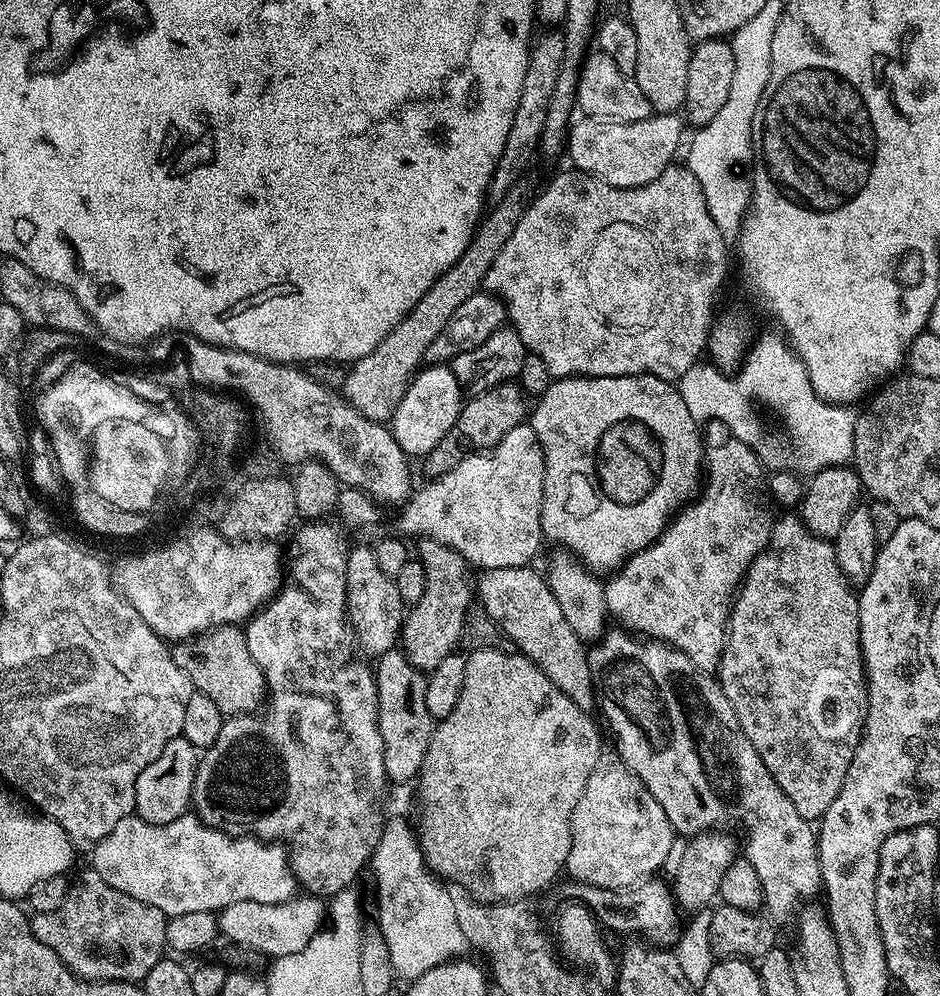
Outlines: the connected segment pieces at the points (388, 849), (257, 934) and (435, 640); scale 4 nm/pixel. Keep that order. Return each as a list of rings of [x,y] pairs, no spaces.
[[[396,812],[387,817],[384,821],[384,833],[378,842],[376,852],[370,861],[370,872],[376,875],[376,896],[380,899],[380,916],[400,924],[403,920],[413,920],[416,923],[416,932],[408,936],[408,949],[404,952],[404,960],[408,964],[420,963],[420,966],[431,966],[434,964],[445,964],[453,958],[460,958],[465,955],[464,948],[469,947],[466,934],[458,927],[458,914],[454,914],[454,902],[450,902],[450,894],[447,887],[428,869],[424,861],[424,855],[420,849],[420,842],[417,833],[414,831],[414,824],[407,820],[402,813]]]
[[[300,894],[295,898],[271,904],[270,902],[234,902],[234,906],[221,908],[218,913],[219,935],[240,948],[261,952],[267,958],[298,954],[314,934],[326,924],[326,904],[321,897]]]
[[[424,538],[419,543],[421,544],[418,558],[426,570],[426,591],[423,592],[422,598],[418,598],[416,604],[407,609],[404,627],[400,629],[399,643],[402,645],[406,658],[410,658],[412,665],[427,674],[434,670],[434,666],[438,666],[438,662],[442,662],[442,658],[453,655],[457,651],[462,634],[464,613],[474,604],[474,580],[473,577],[468,577],[470,565],[462,558],[462,554],[458,554],[453,548],[438,540]]]

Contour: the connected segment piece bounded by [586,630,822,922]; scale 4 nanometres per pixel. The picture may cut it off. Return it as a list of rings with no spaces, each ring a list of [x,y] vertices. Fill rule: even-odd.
[[[627,630],[615,631],[605,631],[586,652],[594,704],[597,709],[600,707],[616,739],[615,754],[657,799],[666,812],[670,826],[681,837],[744,828],[742,856],[750,862],[750,866],[754,866],[762,882],[763,907],[767,915],[776,922],[787,916],[795,917],[802,906],[811,901],[808,899],[822,888],[820,859],[816,849],[818,832],[813,821],[798,814],[794,802],[782,794],[782,788],[766,770],[758,750],[754,750],[750,738],[746,738],[734,714],[734,706],[730,706],[719,680],[700,671],[695,662],[677,648],[651,638],[641,638]]]

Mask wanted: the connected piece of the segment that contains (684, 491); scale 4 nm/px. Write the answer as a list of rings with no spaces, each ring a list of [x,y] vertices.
[[[561,376],[553,379],[548,389],[539,393],[537,400],[540,401],[531,409],[530,423],[540,447],[544,449],[541,537],[547,543],[549,540],[557,549],[571,552],[585,568],[596,574],[611,573],[619,568],[629,556],[633,556],[638,550],[655,542],[668,527],[668,521],[672,519],[677,509],[697,491],[701,483],[702,448],[700,452],[700,432],[696,429],[698,421],[690,414],[690,410],[686,410],[685,393],[679,392],[676,388],[679,387],[657,376]]]

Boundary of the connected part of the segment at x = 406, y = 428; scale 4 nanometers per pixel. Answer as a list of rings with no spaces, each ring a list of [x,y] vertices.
[[[442,364],[424,366],[412,377],[402,402],[394,410],[390,421],[392,436],[402,446],[405,456],[409,458],[427,457],[430,450],[446,438],[450,426],[458,418],[462,407],[462,393],[458,386],[458,378],[454,378],[451,367]]]

